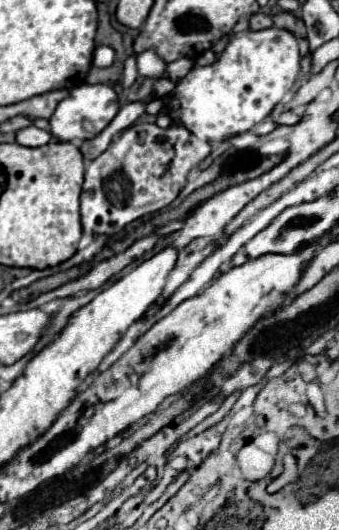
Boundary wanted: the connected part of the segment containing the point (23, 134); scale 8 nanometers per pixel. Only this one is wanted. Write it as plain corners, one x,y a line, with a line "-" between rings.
30,125
30,127
20,129
16,133
16,143
24,145
24,147
42,147
48,141
52,141
52,133
44,131
44,129
38,129
36,125

